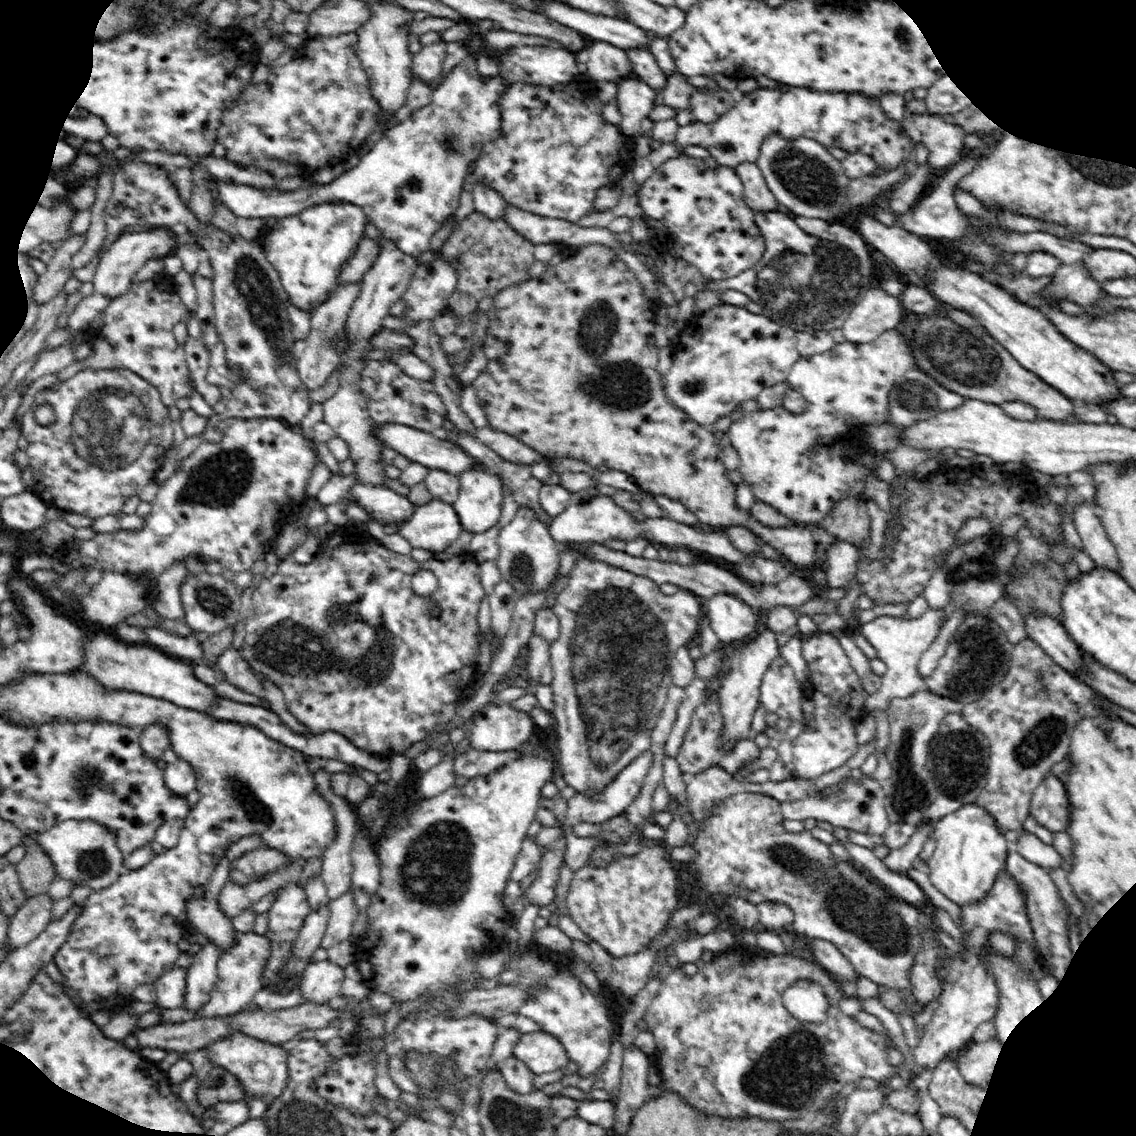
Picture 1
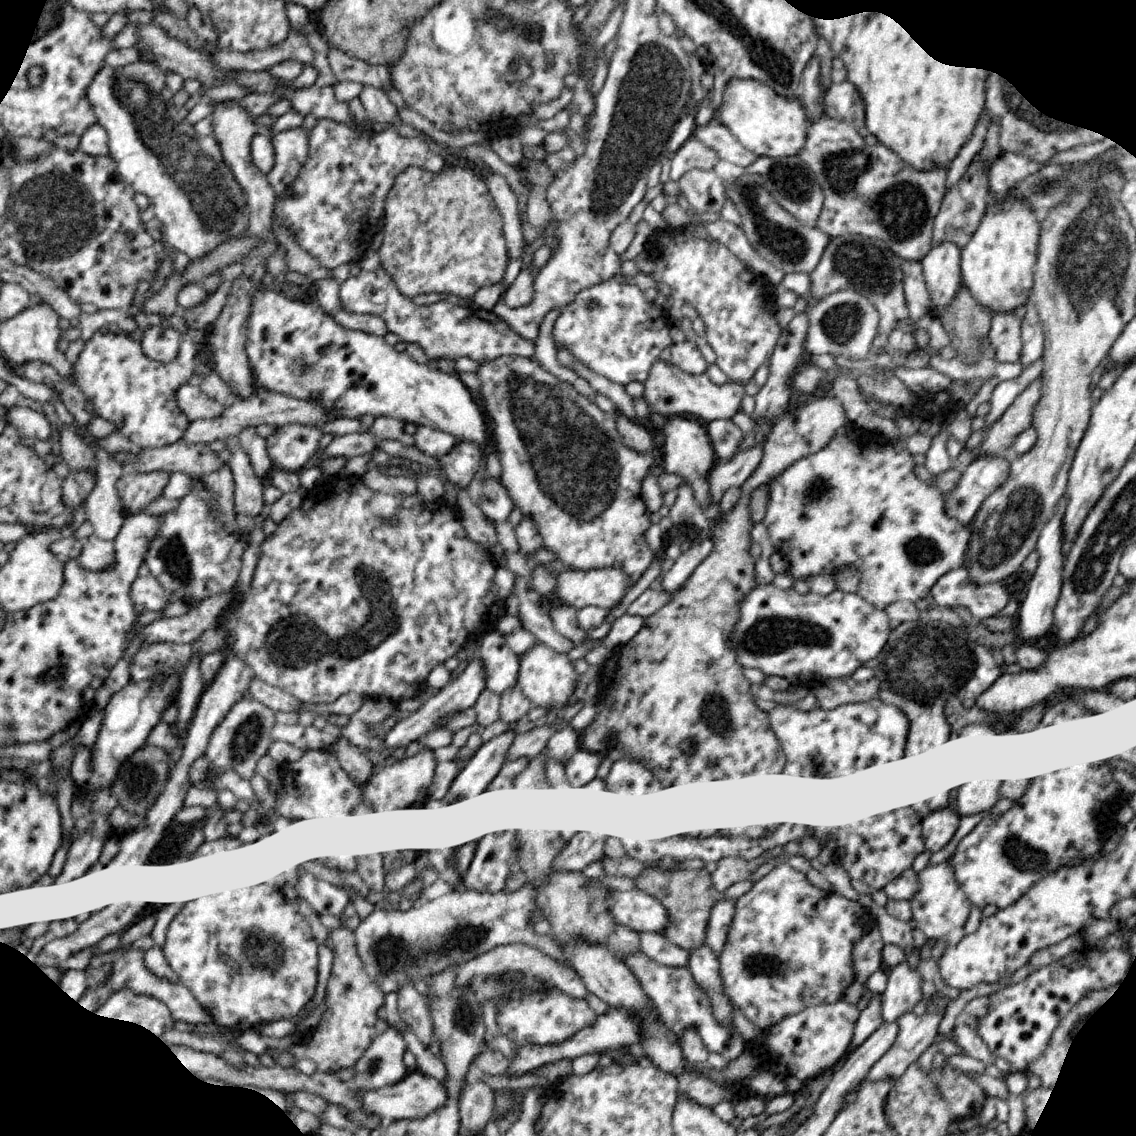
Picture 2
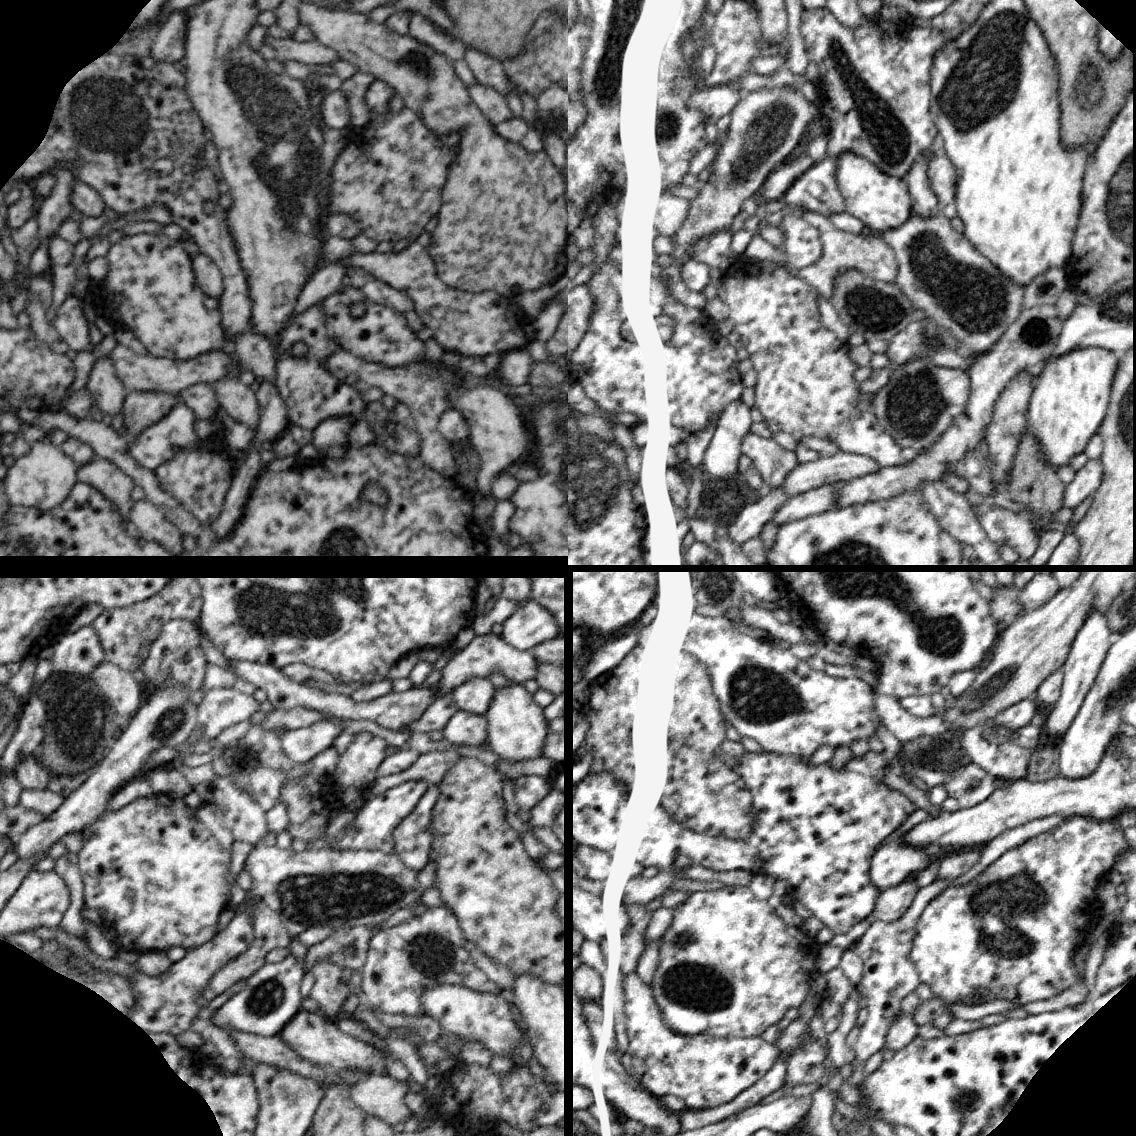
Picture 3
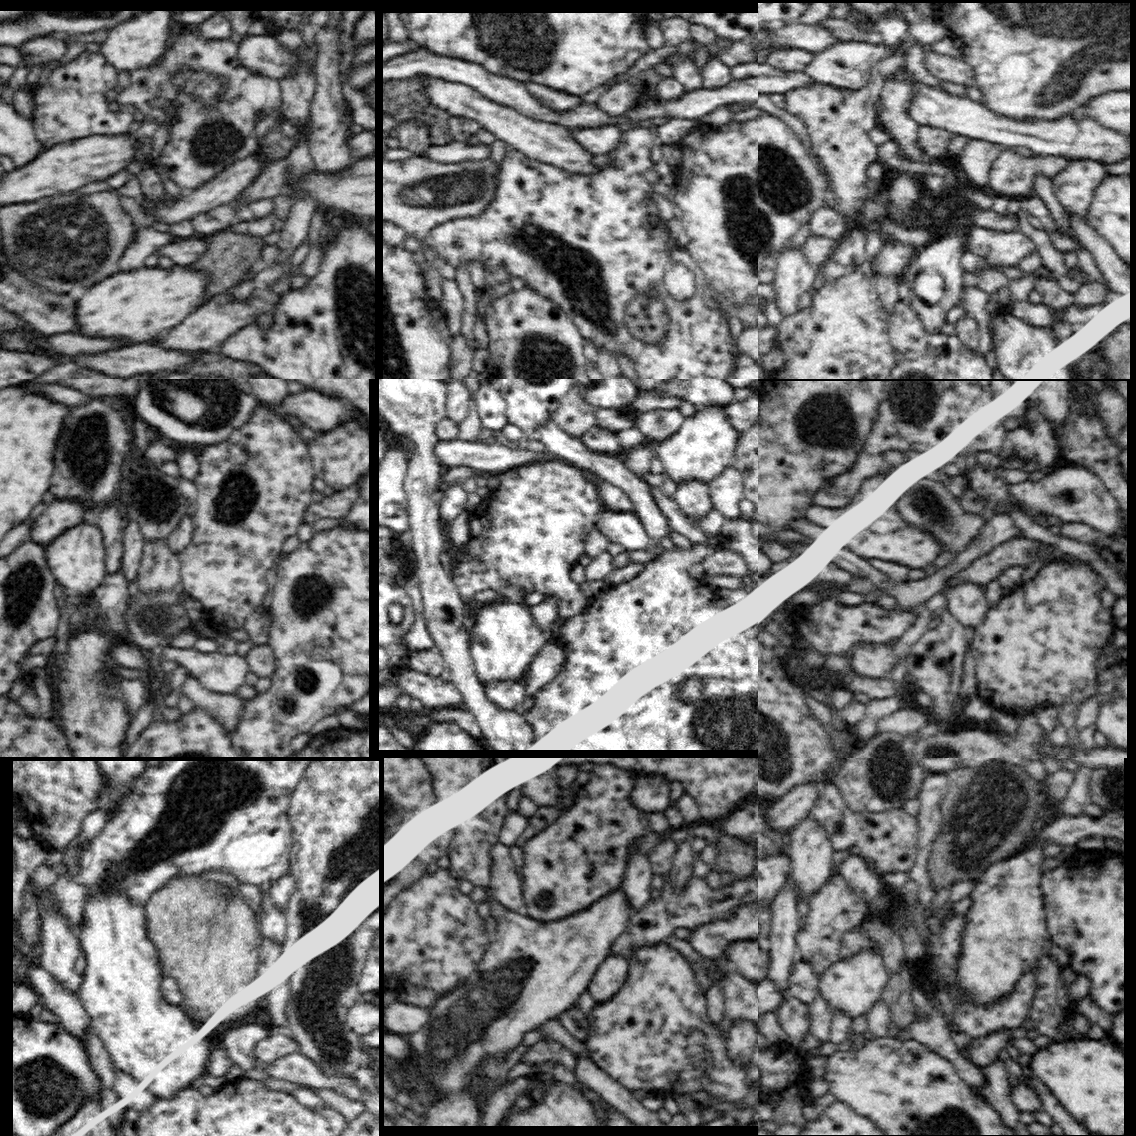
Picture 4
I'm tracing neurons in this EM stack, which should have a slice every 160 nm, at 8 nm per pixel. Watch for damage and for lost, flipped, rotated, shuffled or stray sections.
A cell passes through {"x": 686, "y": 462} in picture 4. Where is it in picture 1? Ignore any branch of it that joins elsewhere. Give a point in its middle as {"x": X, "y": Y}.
{"x": 479, "y": 502}

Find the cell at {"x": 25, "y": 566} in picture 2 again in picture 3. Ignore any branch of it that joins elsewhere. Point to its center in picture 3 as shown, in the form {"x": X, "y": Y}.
{"x": 43, "y": 477}

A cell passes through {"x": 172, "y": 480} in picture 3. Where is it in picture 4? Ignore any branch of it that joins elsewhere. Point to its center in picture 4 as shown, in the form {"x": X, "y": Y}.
{"x": 760, "y": 879}

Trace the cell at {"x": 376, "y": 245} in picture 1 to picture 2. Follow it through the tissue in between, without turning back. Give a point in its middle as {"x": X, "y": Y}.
{"x": 528, "y": 960}

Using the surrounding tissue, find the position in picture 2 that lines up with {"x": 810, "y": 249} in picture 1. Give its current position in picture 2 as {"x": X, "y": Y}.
{"x": 940, "y": 688}

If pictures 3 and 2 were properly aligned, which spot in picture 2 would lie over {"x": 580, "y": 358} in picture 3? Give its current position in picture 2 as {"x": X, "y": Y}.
{"x": 552, "y": 342}

